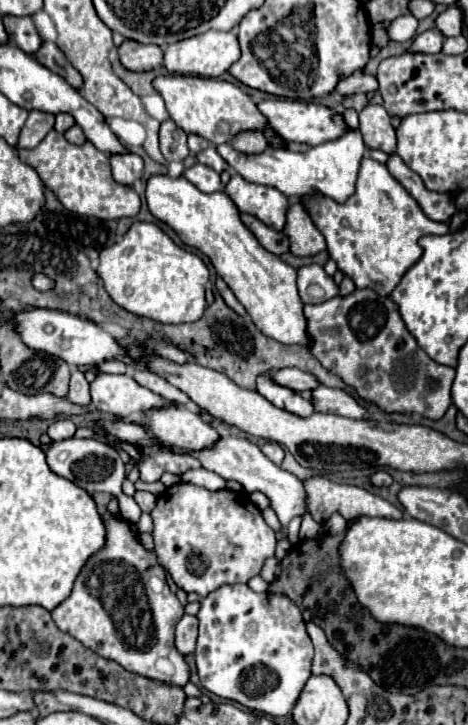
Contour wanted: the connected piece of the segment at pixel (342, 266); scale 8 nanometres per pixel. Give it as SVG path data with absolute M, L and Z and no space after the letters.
M363 158L361 168L359 168L359 178L357 178L357 190L353 196L347 198L347 202L339 204L333 202L331 198L325 198L323 194L307 194L301 196L299 202L303 208L309 212L313 224L317 230L325 236L329 256L337 262L337 268L349 276L357 288L373 288L381 296L389 296L393 288L399 284L401 276L421 258L423 250L417 244L417 240L425 234L447 234L449 228L443 222L433 222L429 220L421 206L413 200L413 196L389 174L387 166L373 160L373 158Z

